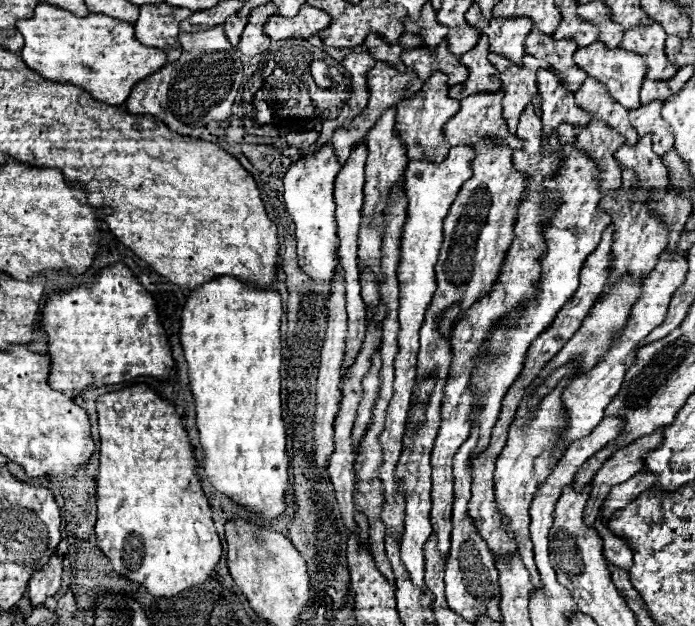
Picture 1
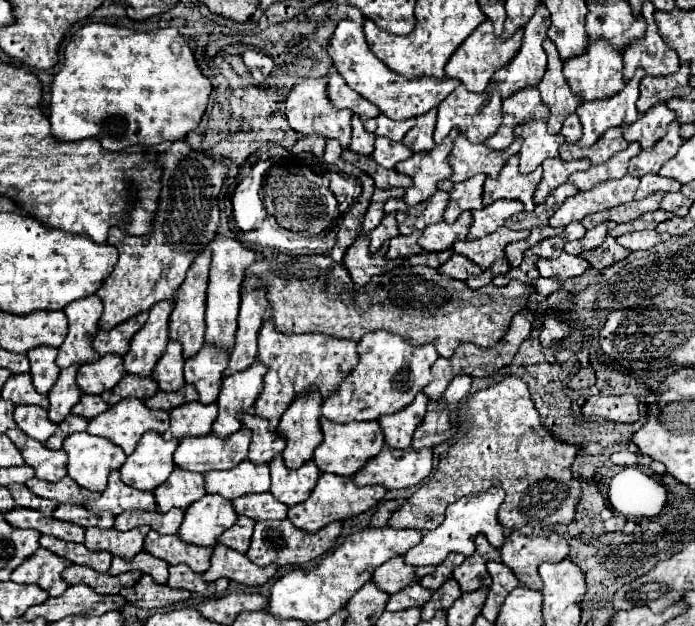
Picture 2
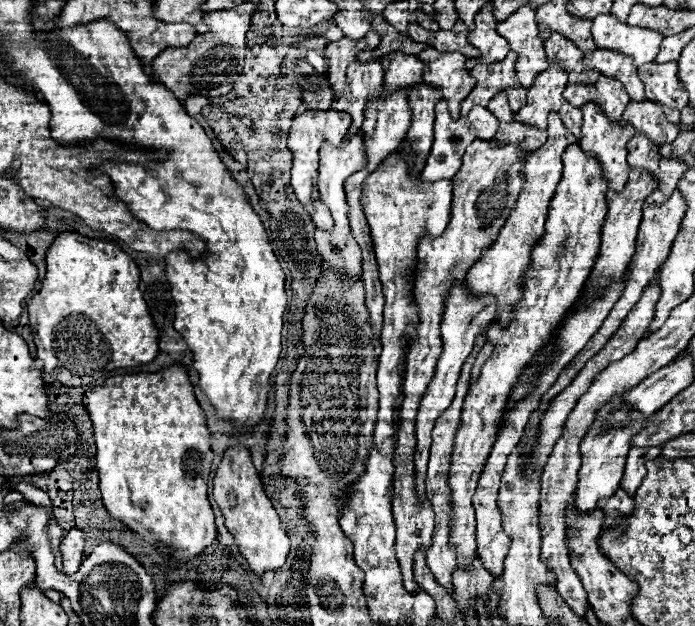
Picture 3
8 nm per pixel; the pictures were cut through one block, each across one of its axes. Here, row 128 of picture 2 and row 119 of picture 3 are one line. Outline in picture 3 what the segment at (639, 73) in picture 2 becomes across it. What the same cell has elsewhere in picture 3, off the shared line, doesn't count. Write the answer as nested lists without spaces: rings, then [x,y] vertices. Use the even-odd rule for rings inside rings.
[[[592,102],[584,104],[582,108],[584,114],[584,124],[582,124],[582,142],[580,148],[584,150],[586,156],[596,158],[600,168],[602,168],[602,176],[608,182],[608,190],[618,192],[624,190],[624,184],[628,180],[628,162],[626,162],[626,144],[630,142],[632,134],[636,134],[632,130],[632,126],[622,126],[622,124],[612,124],[608,122],[608,118],[600,112],[600,108]]]

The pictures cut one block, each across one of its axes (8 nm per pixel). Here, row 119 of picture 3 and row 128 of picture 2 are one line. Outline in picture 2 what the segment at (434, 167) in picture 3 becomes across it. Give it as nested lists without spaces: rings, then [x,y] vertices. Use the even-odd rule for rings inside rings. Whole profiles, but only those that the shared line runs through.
[[[494,82],[492,86],[492,92],[488,96],[488,92],[482,92],[482,94],[476,94],[476,92],[468,92],[462,84],[452,92],[448,94],[440,106],[438,106],[438,124],[436,124],[436,130],[434,130],[434,142],[440,144],[448,132],[452,128],[458,128],[462,130],[470,142],[474,144],[480,144],[480,142],[486,142],[488,136],[492,136],[496,132],[496,128],[500,126],[500,120],[502,120],[502,96],[500,96],[500,90],[498,90],[498,84]]]

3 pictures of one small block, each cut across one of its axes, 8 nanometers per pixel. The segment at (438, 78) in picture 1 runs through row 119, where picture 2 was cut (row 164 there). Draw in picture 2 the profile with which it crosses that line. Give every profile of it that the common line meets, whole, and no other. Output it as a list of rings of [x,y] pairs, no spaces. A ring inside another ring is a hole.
[[[452,130],[442,144],[434,146],[428,152],[416,152],[412,158],[396,164],[398,172],[408,174],[414,180],[414,184],[404,194],[406,204],[418,204],[422,200],[428,200],[438,190],[438,182],[452,176],[452,166],[448,164],[448,156],[452,152],[456,136],[458,132]]]

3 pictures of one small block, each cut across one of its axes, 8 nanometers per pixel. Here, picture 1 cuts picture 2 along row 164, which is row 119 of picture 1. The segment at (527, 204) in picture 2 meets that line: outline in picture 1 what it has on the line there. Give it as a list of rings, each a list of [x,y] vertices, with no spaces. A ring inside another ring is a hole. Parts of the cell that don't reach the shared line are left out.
[[[490,54],[488,58],[496,70],[500,72],[502,82],[502,108],[504,108],[504,120],[508,124],[510,134],[516,134],[516,124],[524,108],[536,98],[536,72],[528,70],[526,66],[514,66],[506,58],[498,54]]]

